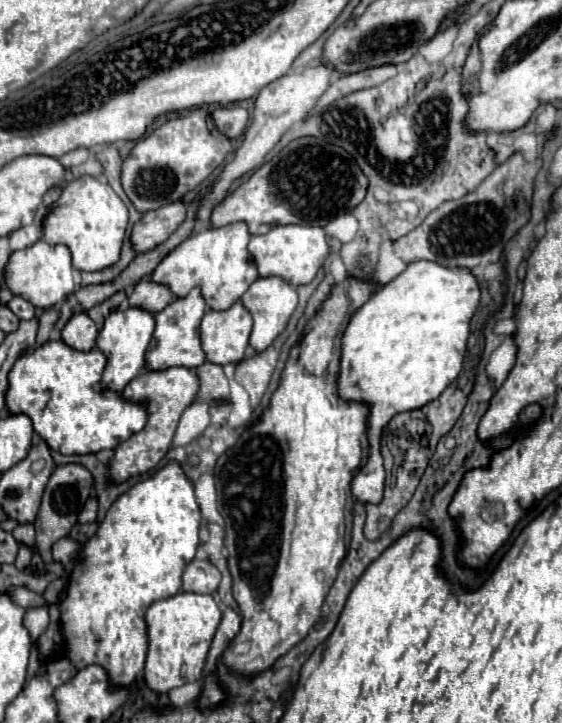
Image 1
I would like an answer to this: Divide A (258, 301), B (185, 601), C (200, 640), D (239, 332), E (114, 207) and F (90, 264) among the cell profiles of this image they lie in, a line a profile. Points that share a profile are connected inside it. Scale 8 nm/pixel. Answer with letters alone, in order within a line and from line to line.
A
B C
D
E F

